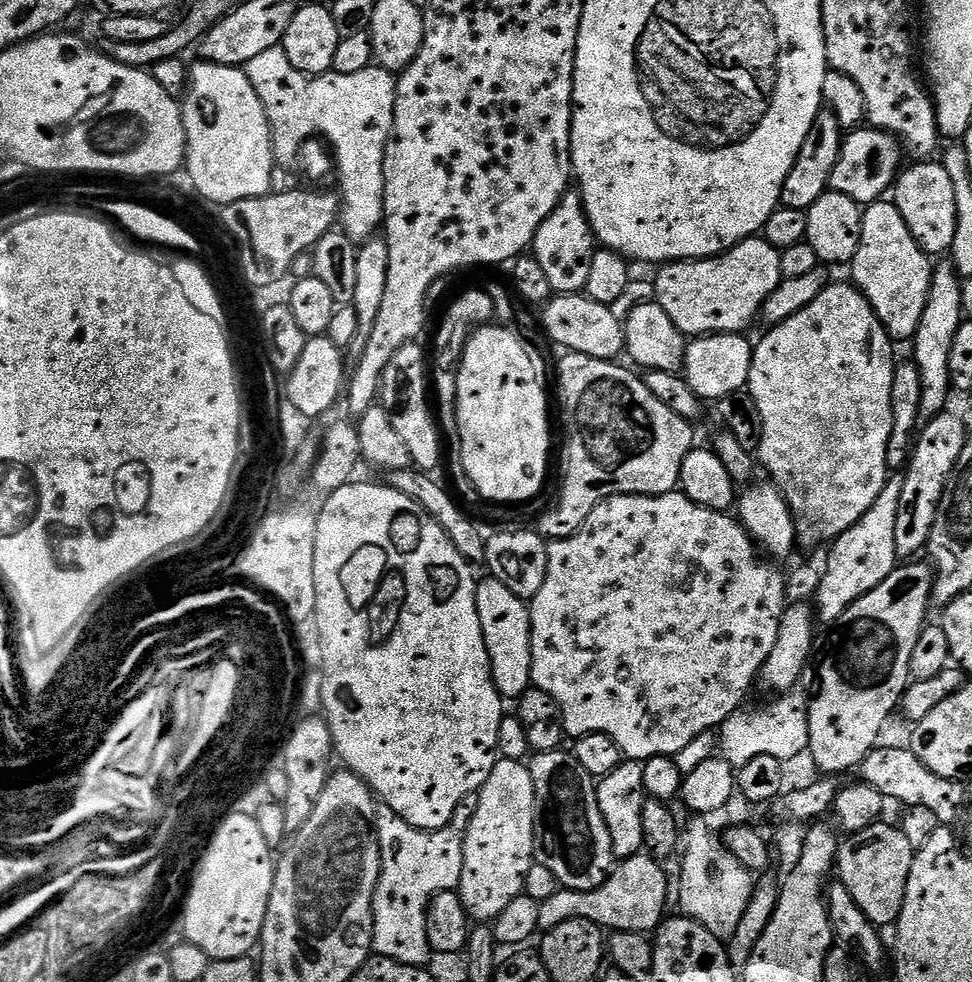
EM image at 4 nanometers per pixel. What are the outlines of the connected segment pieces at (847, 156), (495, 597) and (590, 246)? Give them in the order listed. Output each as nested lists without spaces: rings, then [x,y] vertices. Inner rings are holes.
[[[865,126],[847,133],[844,145],[840,147],[838,166],[834,166],[834,174],[828,183],[829,189],[838,194],[846,194],[846,198],[861,206],[876,203],[885,195],[887,188],[889,191],[895,185],[896,177],[902,171],[900,152],[902,156],[900,141],[878,128]]]
[[[491,574],[476,586],[478,622],[482,622],[482,638],[492,667],[492,681],[501,697],[508,702],[519,701],[533,687],[532,682],[532,614],[529,605],[514,590],[502,586]]]
[[[569,190],[554,206],[550,218],[538,226],[538,234],[530,245],[531,255],[536,257],[538,266],[546,274],[553,293],[580,294],[584,292],[586,278],[590,278],[590,265],[594,263],[594,254],[598,251],[598,241],[592,234],[592,227],[584,209],[584,200],[579,191]]]

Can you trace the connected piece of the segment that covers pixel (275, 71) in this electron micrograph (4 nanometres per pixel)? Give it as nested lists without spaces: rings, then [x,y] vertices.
[[[283,47],[271,48],[266,50],[266,54],[258,54],[258,58],[250,58],[243,69],[258,98],[262,98],[262,106],[272,124],[273,148],[283,149],[284,136],[289,136],[292,140],[285,142],[285,150],[299,153],[305,142],[325,136],[320,138],[330,145],[338,176],[340,172],[338,195],[342,201],[342,230],[355,242],[373,239],[384,223],[384,151],[394,126],[397,77],[379,66],[358,70],[358,74],[338,74],[331,71],[323,76],[307,76],[290,66],[290,58],[286,58]]]

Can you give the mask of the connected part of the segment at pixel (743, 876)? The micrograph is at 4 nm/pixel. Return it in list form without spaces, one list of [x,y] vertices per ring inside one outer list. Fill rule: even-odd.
[[[696,822],[700,824],[696,824],[692,828],[692,833],[687,833],[686,836],[686,847],[682,852],[682,894],[681,894],[681,904],[679,906],[679,911],[683,913],[683,915],[687,916],[690,920],[696,920],[702,926],[706,926],[706,930],[710,930],[710,934],[714,934],[719,938],[719,940],[723,940],[725,942],[731,940],[732,935],[734,934],[734,930],[738,930],[738,922],[742,922],[742,914],[746,914],[746,910],[748,909],[748,903],[752,900],[752,889],[754,887],[754,876],[753,873],[749,872],[746,866],[742,866],[742,862],[738,860],[730,851],[730,849],[724,845],[723,839],[719,835],[715,836],[714,833],[711,832],[710,829],[707,828],[707,823],[704,822]]]

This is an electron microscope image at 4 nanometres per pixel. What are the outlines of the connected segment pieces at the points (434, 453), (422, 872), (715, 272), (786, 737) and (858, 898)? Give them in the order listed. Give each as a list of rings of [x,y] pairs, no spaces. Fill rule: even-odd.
[[[413,342],[398,350],[398,354],[394,354],[380,383],[378,400],[392,415],[394,430],[398,430],[402,442],[406,442],[406,450],[410,450],[413,465],[419,471],[432,474],[435,473],[435,468],[442,464],[442,432],[430,403],[430,360],[425,349],[423,352],[420,346]]]
[[[380,806],[376,809],[376,833],[380,839],[380,877],[372,903],[374,934],[372,950],[377,957],[385,960],[397,960],[399,964],[413,966],[427,965],[428,956],[433,955],[428,943],[428,909],[432,900],[443,892],[455,892],[460,887],[464,873],[464,838],[453,828],[426,830],[410,826],[394,810]]]
[[[753,238],[734,245],[728,252],[721,252],[711,260],[673,260],[672,263],[663,265],[657,271],[660,273],[654,276],[655,303],[666,310],[670,322],[674,322],[674,326],[678,326],[678,330],[688,338],[721,336],[731,332],[747,333],[752,319],[761,315],[765,302],[781,282],[780,253],[781,249],[770,246],[768,240]]]
[[[784,694],[765,708],[741,710],[732,715],[718,729],[718,752],[733,768],[739,770],[754,758],[769,756],[791,762],[808,747],[808,709],[805,697]]]
[[[881,822],[872,824],[866,830],[853,832],[841,843],[838,853],[838,880],[854,894],[854,902],[877,926],[895,925],[904,908],[906,882],[910,878],[910,866],[914,855],[914,844],[903,832],[903,827]]]

